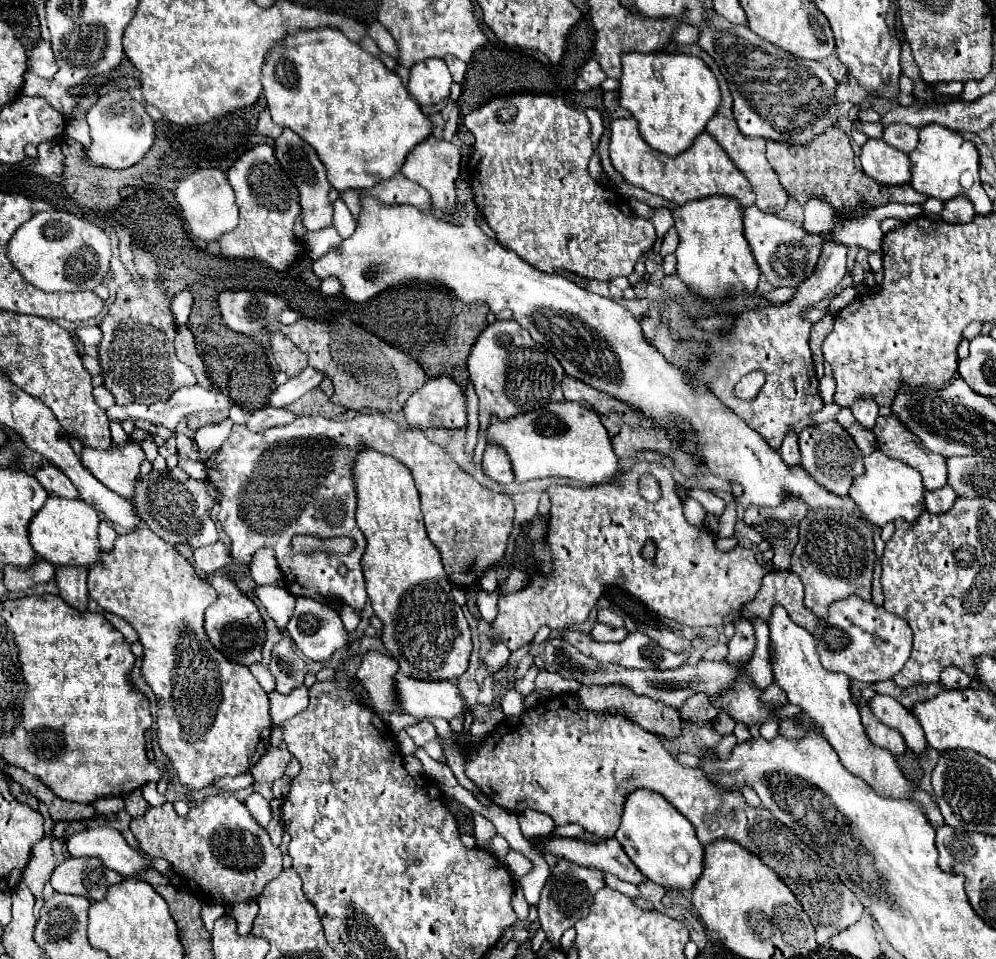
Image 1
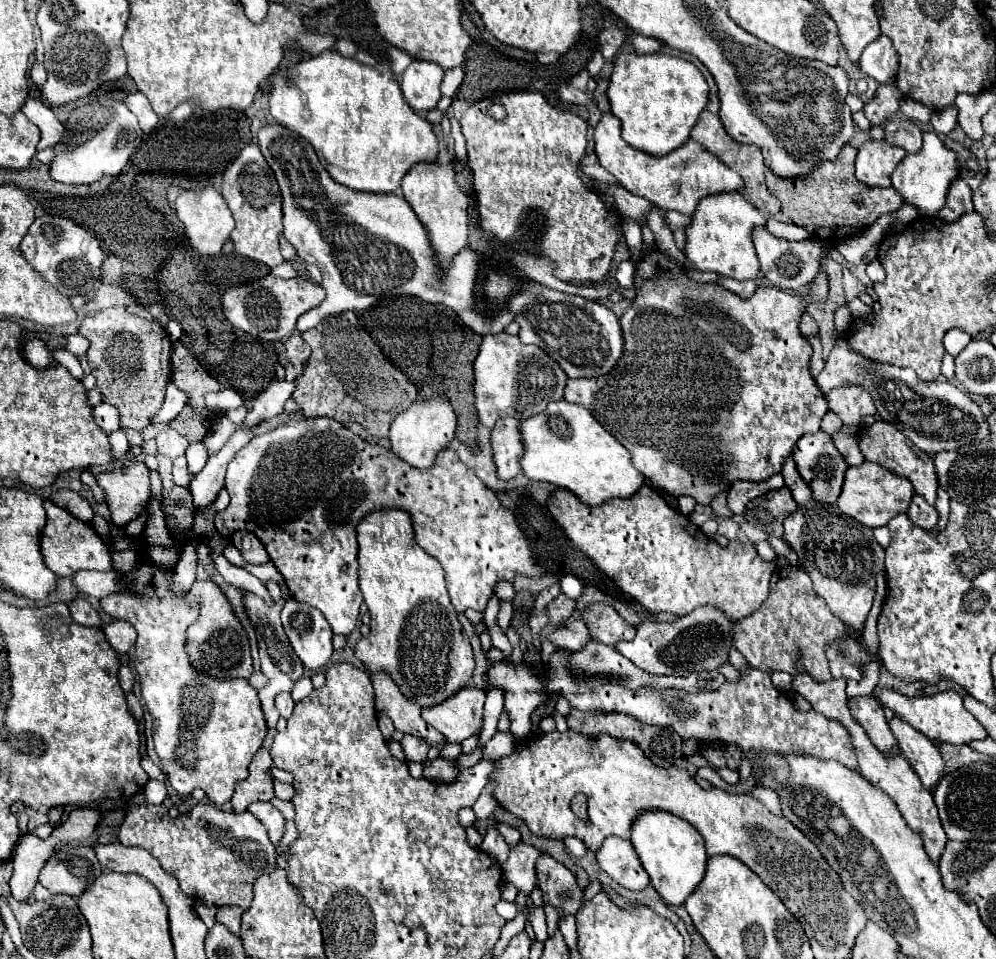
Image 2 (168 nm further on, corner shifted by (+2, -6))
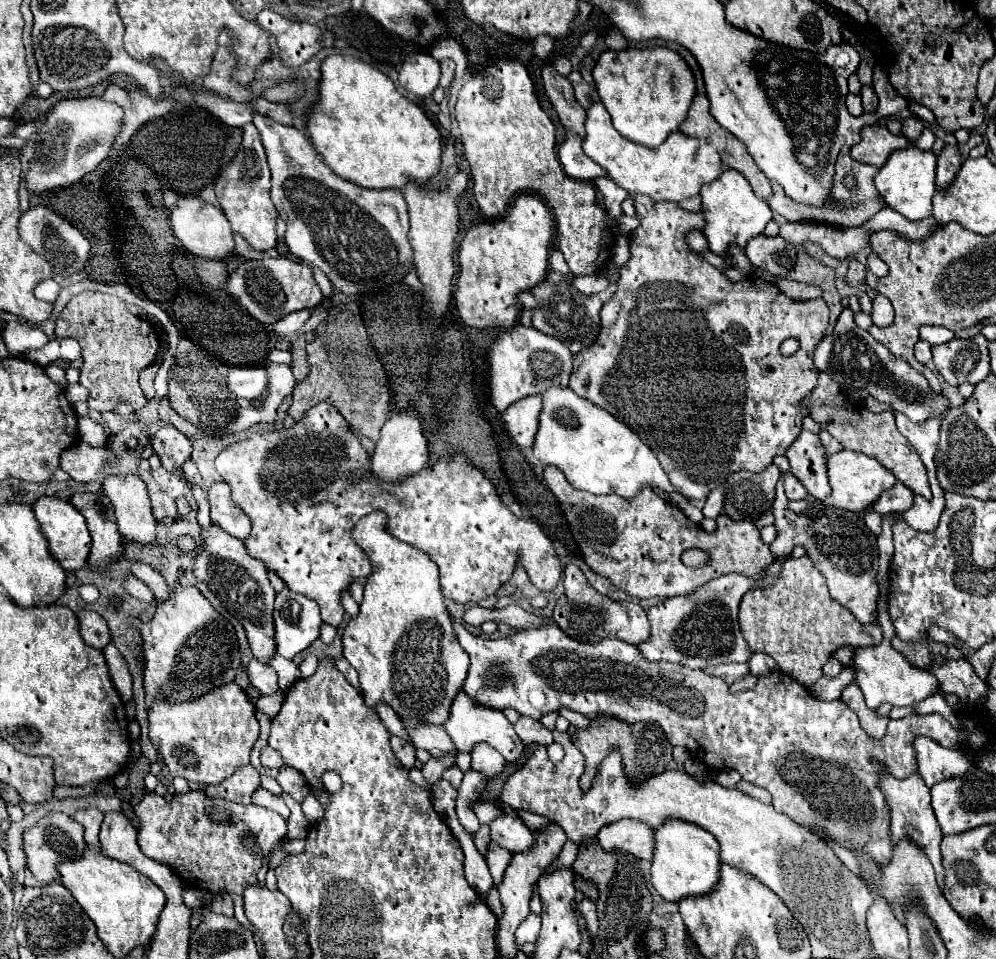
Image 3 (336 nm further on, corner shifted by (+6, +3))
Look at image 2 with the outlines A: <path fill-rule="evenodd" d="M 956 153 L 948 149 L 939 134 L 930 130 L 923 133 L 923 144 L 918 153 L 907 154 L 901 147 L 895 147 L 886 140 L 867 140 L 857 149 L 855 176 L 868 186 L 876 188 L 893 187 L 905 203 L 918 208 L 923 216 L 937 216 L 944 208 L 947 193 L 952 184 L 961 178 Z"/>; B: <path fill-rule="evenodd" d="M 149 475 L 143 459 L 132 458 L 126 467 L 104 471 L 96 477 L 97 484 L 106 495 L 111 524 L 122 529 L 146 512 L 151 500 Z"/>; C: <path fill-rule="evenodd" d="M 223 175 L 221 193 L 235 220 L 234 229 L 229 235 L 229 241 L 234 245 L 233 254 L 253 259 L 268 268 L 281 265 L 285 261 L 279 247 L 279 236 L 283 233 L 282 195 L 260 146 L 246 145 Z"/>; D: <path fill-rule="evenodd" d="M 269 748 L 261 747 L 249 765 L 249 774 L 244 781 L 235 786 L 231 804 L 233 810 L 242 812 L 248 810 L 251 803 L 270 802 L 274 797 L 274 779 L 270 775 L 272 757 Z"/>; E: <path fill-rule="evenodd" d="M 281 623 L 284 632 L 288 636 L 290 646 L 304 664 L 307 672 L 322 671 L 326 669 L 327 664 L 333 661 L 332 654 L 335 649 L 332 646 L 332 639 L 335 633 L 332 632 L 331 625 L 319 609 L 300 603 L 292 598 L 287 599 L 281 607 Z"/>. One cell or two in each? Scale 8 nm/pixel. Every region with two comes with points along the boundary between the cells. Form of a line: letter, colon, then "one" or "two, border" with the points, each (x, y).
A: two, border (906, 153), (891, 172), (892, 186)
B: one
C: one
D: one
E: one

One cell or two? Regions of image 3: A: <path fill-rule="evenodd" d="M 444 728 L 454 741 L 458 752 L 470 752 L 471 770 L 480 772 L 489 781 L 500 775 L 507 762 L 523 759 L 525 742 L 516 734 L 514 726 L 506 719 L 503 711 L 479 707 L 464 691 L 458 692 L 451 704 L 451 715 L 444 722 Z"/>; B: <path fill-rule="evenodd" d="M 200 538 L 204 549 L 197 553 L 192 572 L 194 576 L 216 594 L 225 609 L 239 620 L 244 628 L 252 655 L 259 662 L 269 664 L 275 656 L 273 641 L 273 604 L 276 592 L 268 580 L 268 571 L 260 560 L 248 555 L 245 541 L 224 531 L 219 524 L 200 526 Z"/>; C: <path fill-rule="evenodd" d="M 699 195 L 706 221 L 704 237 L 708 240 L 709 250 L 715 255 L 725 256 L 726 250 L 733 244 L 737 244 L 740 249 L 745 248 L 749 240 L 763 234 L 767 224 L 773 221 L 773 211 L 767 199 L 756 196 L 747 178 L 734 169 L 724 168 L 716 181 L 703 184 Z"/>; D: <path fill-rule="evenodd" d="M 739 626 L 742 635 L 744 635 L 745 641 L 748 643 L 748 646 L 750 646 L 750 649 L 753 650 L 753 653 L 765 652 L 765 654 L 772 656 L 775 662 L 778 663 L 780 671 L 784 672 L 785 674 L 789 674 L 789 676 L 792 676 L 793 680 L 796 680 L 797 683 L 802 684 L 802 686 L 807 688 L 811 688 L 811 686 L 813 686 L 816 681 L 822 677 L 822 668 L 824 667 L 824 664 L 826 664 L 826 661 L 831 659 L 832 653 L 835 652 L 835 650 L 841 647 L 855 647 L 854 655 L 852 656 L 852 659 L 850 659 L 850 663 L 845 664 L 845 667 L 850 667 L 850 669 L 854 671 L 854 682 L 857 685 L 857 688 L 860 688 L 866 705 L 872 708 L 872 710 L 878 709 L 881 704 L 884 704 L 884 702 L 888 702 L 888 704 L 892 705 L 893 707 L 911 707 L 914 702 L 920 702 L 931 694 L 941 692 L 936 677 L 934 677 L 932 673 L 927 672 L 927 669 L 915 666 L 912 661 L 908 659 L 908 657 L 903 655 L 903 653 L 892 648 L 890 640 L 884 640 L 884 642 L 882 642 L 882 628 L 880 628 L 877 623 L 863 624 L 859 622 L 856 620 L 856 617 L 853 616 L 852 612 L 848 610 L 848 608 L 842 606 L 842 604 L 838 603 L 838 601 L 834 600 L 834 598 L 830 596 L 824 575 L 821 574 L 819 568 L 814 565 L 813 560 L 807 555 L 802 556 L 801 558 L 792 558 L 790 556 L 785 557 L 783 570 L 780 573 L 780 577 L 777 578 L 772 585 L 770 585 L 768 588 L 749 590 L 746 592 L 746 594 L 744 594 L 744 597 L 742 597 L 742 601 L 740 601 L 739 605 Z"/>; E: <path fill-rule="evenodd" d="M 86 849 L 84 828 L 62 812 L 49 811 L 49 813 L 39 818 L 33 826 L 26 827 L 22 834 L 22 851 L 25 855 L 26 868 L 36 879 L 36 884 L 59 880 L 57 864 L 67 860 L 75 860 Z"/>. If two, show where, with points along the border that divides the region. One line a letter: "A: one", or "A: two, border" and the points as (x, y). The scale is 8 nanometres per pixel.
A: two, border (472, 752), (480, 742), (487, 742), (507, 761)
B: one
C: one
D: two, border (882, 642), (876, 645), (855, 647)
E: one

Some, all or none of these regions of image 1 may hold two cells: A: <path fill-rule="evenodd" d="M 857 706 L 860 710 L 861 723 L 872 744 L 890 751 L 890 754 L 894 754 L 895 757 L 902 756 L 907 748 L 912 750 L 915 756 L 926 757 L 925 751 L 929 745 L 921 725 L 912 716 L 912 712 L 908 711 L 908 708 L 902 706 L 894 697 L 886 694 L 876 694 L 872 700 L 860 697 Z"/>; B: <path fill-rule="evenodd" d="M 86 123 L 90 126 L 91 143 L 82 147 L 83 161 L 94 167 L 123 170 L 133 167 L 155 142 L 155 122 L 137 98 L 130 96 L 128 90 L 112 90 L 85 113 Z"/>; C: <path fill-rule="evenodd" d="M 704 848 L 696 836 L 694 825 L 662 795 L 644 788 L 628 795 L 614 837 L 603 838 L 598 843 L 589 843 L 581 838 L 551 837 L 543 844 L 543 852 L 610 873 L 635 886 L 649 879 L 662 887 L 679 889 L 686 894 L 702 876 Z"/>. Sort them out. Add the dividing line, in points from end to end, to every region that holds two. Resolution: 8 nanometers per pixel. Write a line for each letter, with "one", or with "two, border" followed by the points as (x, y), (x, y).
A: two, border (869, 700), (869, 707), (873, 714), (881, 722), (894, 728), (907, 747)
B: one
C: two, border (614, 836), (625, 854), (645, 878)

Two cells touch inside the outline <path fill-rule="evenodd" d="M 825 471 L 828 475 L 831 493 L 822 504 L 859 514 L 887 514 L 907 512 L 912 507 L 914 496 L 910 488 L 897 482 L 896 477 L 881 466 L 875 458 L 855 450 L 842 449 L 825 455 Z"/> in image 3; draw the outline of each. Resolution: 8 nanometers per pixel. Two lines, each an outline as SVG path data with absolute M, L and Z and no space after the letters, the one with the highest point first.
M842 449L834 454L826 454L825 471L828 475L831 493L823 499L822 504L859 514L863 514L866 506L873 504L880 493L892 488L897 481L896 477L888 472L884 466L881 466L875 458L855 450Z
M897 482L886 490L880 493L873 504L866 506L863 511L865 513L878 513L882 517L887 514L907 512L912 507L914 496L910 488L906 488L904 484Z

